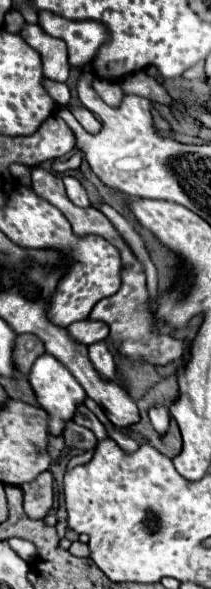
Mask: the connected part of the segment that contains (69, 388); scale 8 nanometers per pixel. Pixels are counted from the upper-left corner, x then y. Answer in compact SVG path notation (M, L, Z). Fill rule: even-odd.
M43 354L41 358L35 360L35 364L29 372L28 380L34 390L38 404L49 414L48 432L54 436L62 435L65 424L69 420L73 420L77 406L81 406L85 402L83 388L71 376L71 372L49 354Z

